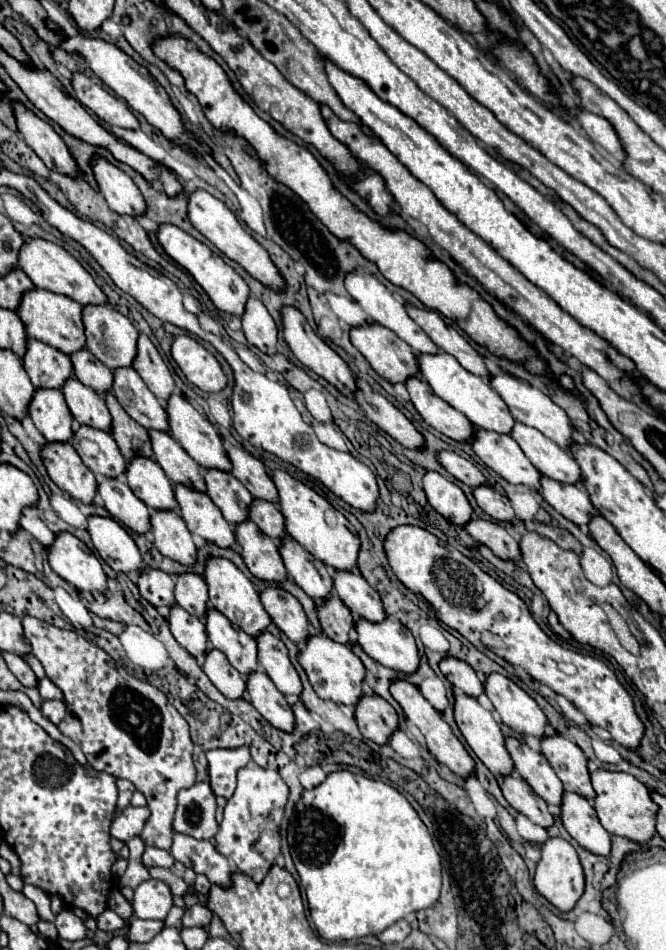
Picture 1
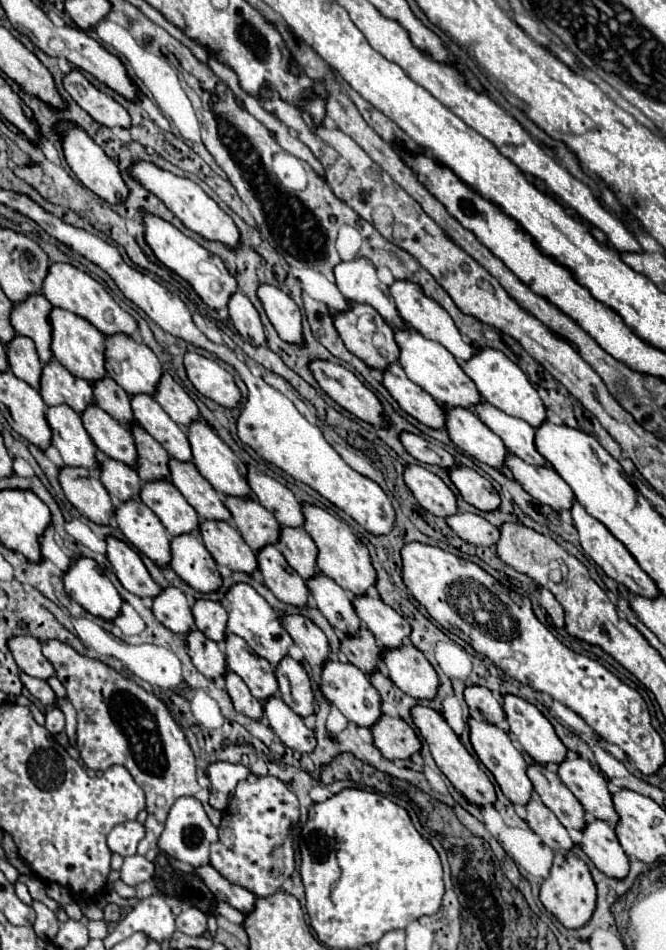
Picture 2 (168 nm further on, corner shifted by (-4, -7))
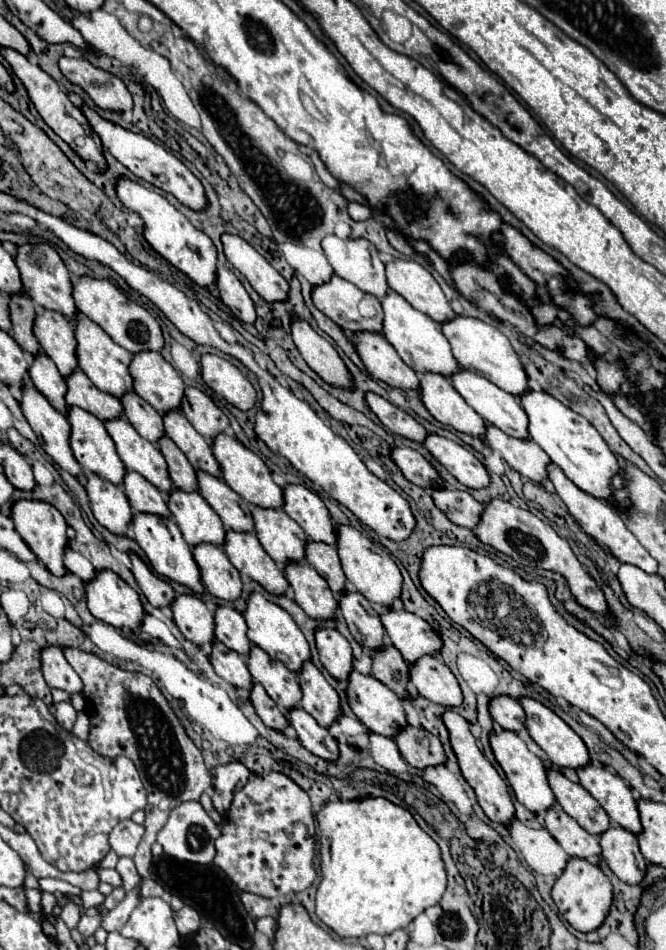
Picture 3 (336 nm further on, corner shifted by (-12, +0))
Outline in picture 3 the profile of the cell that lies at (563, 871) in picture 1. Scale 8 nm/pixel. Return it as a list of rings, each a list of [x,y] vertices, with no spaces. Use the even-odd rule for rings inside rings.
[[[569,858],[563,874],[555,880],[551,898],[559,910],[559,914],[579,932],[591,932],[601,926],[611,906],[611,882],[601,872],[599,866],[587,862],[585,858]]]

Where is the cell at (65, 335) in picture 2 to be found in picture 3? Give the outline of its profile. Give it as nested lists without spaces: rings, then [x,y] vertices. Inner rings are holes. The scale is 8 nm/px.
[[[79,314],[75,316],[75,340],[77,340],[77,362],[79,362],[79,368],[91,378],[91,382],[103,390],[103,392],[109,392],[117,398],[121,398],[125,392],[133,390],[133,382],[131,382],[131,376],[129,376],[129,362],[131,362],[131,352],[127,352],[125,348],[121,348],[119,344],[115,344],[111,340],[109,334],[105,334],[105,330],[95,324],[93,320],[89,320],[85,314]]]

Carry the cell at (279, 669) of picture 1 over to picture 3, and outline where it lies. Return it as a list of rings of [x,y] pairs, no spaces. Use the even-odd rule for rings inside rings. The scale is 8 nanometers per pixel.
[[[313,662],[303,664],[299,672],[299,686],[303,690],[301,708],[311,714],[323,728],[331,726],[341,714],[339,694],[329,686]]]

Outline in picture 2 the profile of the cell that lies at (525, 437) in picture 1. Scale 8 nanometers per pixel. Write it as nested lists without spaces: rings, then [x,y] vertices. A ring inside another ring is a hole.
[[[487,401],[477,403],[473,411],[495,435],[499,435],[499,439],[509,451],[513,451],[513,455],[525,459],[527,463],[545,463],[545,459],[541,459],[533,447],[533,427],[529,423],[503,413]]]

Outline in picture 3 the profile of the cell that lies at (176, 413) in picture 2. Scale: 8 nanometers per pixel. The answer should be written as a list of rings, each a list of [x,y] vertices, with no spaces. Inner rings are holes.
[[[193,386],[185,388],[181,412],[187,416],[191,426],[207,440],[211,440],[215,434],[223,432],[229,426],[227,416],[215,406],[215,402],[205,392]]]

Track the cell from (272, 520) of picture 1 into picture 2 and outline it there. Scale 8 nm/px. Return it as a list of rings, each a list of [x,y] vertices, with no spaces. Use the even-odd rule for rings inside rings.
[[[283,527],[281,529],[281,543],[277,543],[277,549],[283,553],[287,563],[303,577],[311,579],[319,575],[317,571],[317,545],[305,533],[305,529],[297,527]]]

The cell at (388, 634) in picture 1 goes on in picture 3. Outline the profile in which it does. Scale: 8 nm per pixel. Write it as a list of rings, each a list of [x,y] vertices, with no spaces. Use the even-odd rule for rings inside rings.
[[[439,654],[421,656],[417,664],[409,664],[409,680],[423,698],[441,706],[459,706],[463,700],[453,672],[445,666]]]

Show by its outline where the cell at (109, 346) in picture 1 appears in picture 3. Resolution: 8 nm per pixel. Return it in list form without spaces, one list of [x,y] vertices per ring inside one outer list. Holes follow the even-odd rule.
[[[159,352],[133,354],[129,374],[133,376],[133,390],[157,412],[167,412],[181,404],[185,384]]]

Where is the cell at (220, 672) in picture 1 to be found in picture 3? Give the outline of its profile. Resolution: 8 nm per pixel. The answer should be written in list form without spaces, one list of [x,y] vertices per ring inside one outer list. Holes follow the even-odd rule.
[[[253,682],[253,688],[251,688],[251,704],[253,704],[257,716],[265,722],[265,726],[275,728],[275,730],[283,730],[287,726],[285,714],[279,712],[277,704],[269,698],[269,694],[257,682]]]

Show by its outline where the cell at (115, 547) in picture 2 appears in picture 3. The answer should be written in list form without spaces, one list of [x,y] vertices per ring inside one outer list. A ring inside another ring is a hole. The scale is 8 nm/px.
[[[129,552],[129,560],[131,560],[131,572],[139,584],[139,588],[143,590],[145,598],[155,606],[169,606],[175,600],[175,590],[169,586],[169,582],[165,582],[163,578],[157,578],[157,574],[135,554]]]

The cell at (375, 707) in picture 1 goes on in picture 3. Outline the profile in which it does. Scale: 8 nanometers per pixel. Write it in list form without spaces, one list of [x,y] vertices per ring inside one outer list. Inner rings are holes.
[[[405,726],[401,732],[395,734],[395,744],[401,752],[401,756],[413,766],[413,768],[427,768],[437,766],[445,762],[443,746],[437,736],[427,732],[425,728],[413,728]]]

